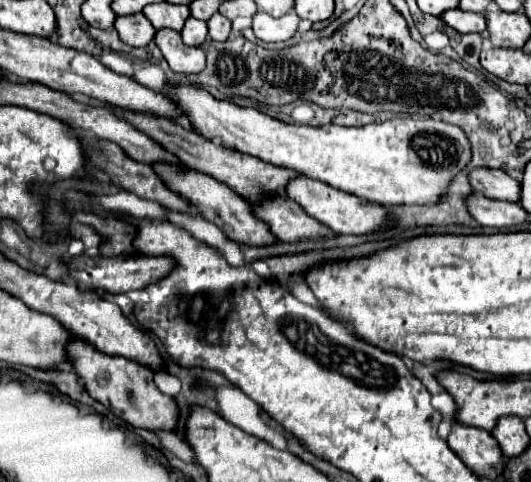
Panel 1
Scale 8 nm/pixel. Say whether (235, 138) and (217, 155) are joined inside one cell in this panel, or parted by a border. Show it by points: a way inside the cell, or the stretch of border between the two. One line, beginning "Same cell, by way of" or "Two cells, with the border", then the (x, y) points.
Two cells, with the border (182, 122), (186, 127), (189, 127), (211, 142), (217, 141), (223, 146), (238, 150), (243, 154), (260, 158), (263, 162), (282, 167)

